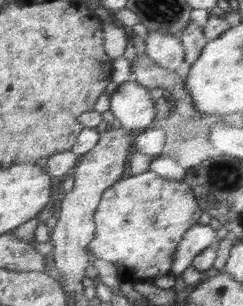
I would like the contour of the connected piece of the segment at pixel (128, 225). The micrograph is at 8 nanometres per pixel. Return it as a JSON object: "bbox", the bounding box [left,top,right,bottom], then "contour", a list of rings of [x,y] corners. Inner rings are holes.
{"bbox":[90,171,203,281],"contour":[[[156,171],[122,179],[106,191],[98,207],[98,233],[90,251],[96,259],[115,263],[125,281],[152,280],[173,273],[175,258],[189,230],[203,217],[194,187],[185,179],[167,179]]]}

